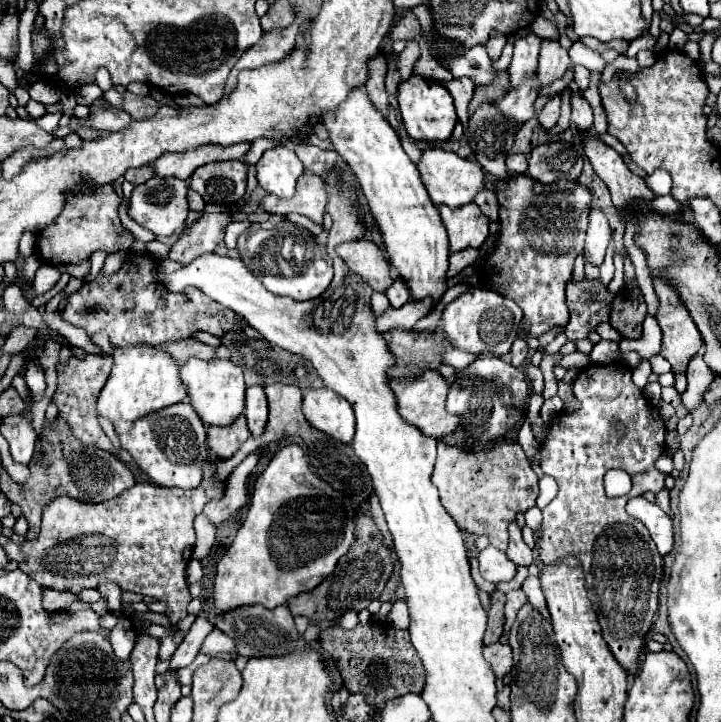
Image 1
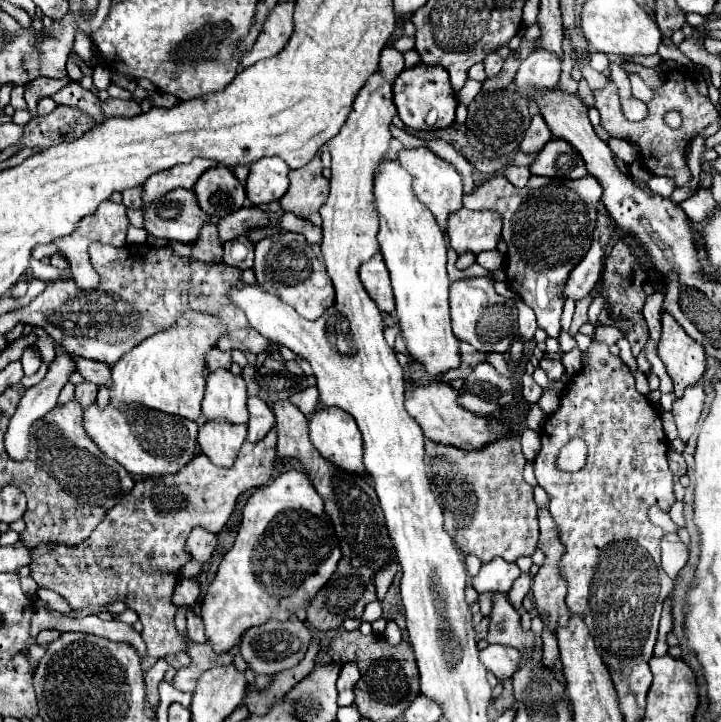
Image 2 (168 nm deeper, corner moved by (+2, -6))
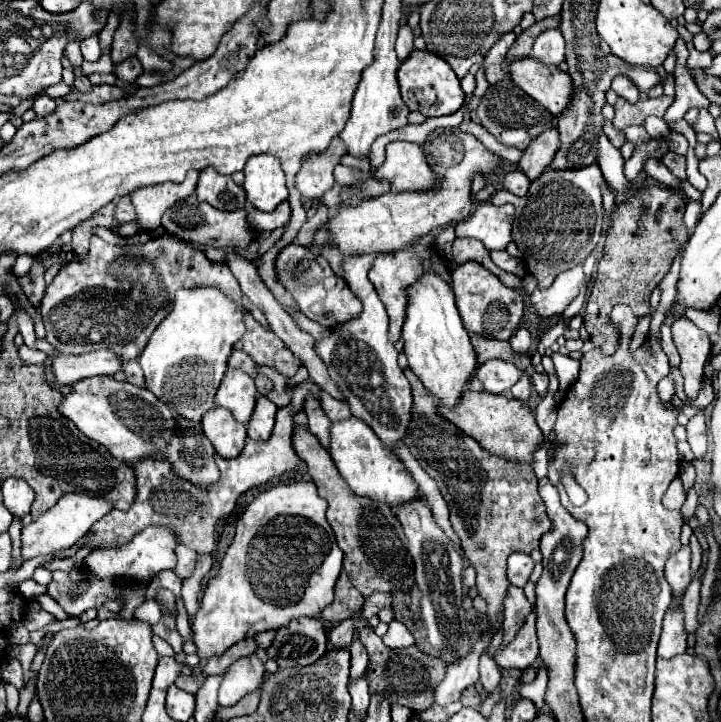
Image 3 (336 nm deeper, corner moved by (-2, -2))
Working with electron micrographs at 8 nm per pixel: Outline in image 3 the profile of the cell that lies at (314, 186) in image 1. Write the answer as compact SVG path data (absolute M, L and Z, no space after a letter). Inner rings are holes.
M335 137L327 151L323 151L323 155L307 157L301 171L295 175L297 191L301 191L301 195L307 199L319 199L325 191L329 191L335 185L333 167L343 155L345 145L339 137Z

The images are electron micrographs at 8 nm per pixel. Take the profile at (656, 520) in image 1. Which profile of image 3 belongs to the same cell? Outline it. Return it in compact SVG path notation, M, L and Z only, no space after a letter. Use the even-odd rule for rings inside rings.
M683 545L675 555L671 555L671 559L665 565L665 577L673 589L673 595L681 595L691 581L689 561L691 561L691 547Z

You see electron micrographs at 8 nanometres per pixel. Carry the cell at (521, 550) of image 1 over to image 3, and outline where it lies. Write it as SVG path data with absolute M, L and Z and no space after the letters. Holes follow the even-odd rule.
M509 587L507 599L505 599L505 611L503 611L503 643L511 641L515 633L523 627L525 617L531 613L531 603L527 601L525 593L521 587Z

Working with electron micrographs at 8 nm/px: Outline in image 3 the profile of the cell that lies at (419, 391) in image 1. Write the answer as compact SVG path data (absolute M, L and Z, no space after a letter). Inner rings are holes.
M463 391L455 407L445 407L437 401L437 411L443 415L443 419L455 423L455 427L459 427L465 435L471 435L487 453L495 453L503 459L531 463L533 451L543 441L541 429L535 423L535 413L523 401L507 399L503 395Z

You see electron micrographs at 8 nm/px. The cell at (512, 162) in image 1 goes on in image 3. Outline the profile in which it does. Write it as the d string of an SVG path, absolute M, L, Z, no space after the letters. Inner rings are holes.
M515 169L515 171L507 173L505 179L503 179L503 187L509 189L511 193L519 195L519 197L523 197L523 195L527 193L529 185L531 185L531 181L527 179L527 175L525 175L521 169Z

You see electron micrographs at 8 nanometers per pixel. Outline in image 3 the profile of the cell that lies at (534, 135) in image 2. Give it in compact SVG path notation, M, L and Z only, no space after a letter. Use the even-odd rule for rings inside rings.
M555 129L543 131L535 139L531 139L531 143L523 149L523 155L521 155L521 161L519 161L521 171L525 171L525 175L531 181L537 179L549 167L557 147L559 147L557 131Z

